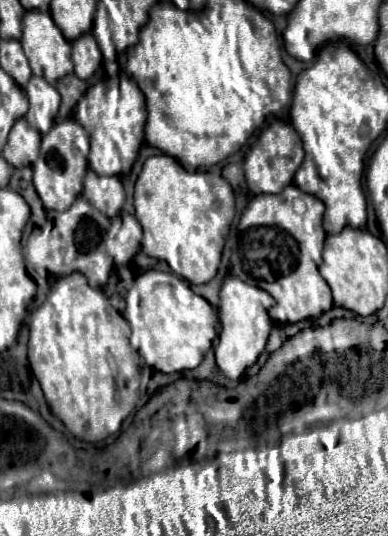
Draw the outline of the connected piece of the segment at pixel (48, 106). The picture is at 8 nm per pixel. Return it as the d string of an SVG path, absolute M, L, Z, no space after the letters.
M40 76L30 78L30 82L26 84L26 94L30 100L30 110L26 112L26 120L30 120L30 124L34 124L38 132L46 134L52 128L54 118L58 114L60 94L52 84L42 80Z

